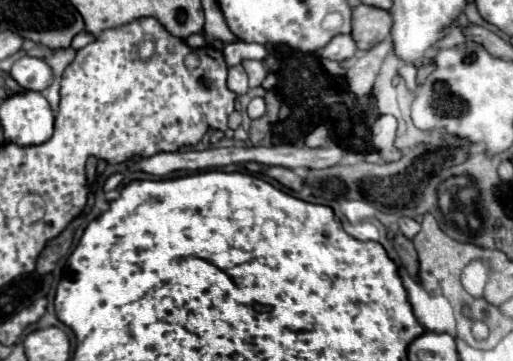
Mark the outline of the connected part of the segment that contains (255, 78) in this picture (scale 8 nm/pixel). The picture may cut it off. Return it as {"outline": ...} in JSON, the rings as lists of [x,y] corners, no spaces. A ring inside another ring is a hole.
{"outline":[[[244,61],[242,65],[244,65],[246,73],[248,73],[250,87],[260,87],[260,85],[262,85],[262,81],[266,79],[266,75],[268,75],[266,67],[264,67],[260,61]]]}

